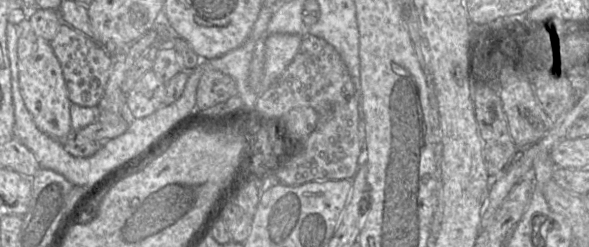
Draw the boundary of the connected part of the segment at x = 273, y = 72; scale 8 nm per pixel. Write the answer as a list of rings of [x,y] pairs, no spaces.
[[[272,34],[265,41],[262,84],[264,89],[285,71],[299,50],[302,38],[295,34]]]

